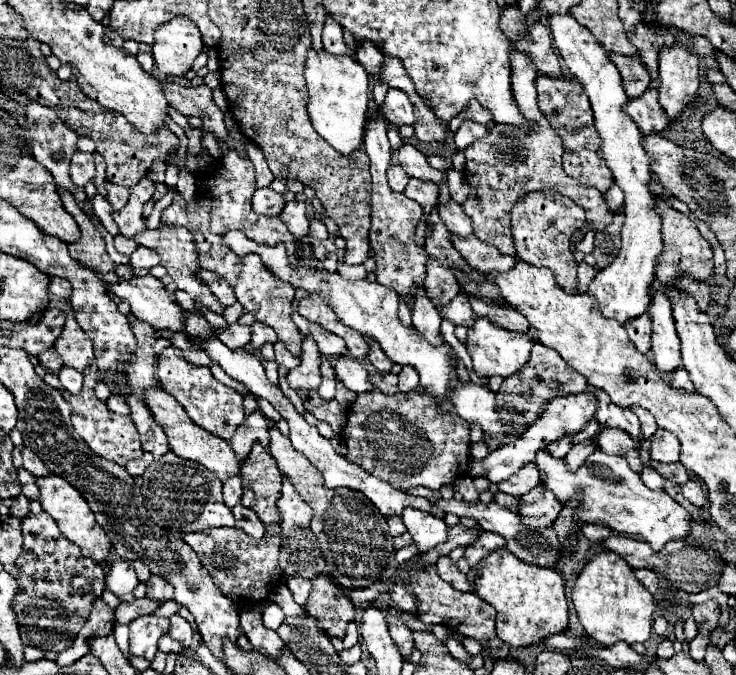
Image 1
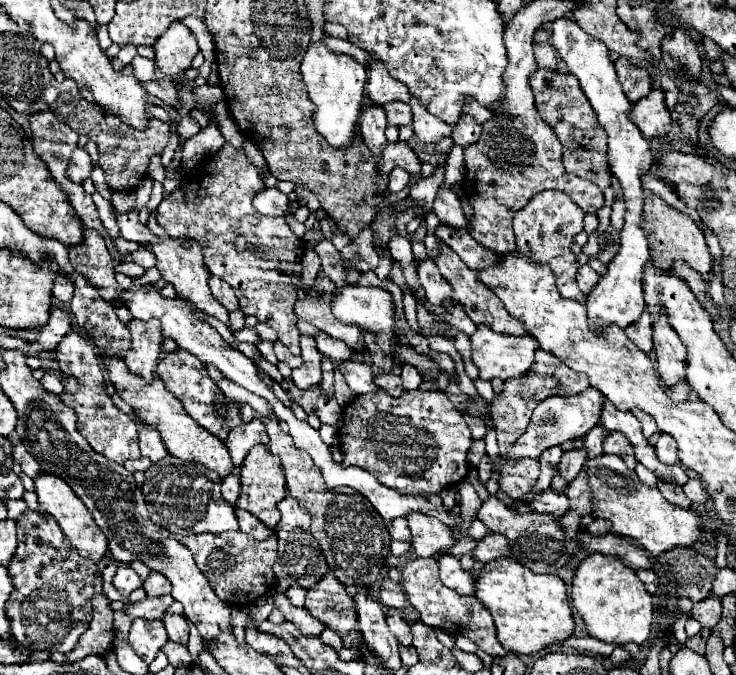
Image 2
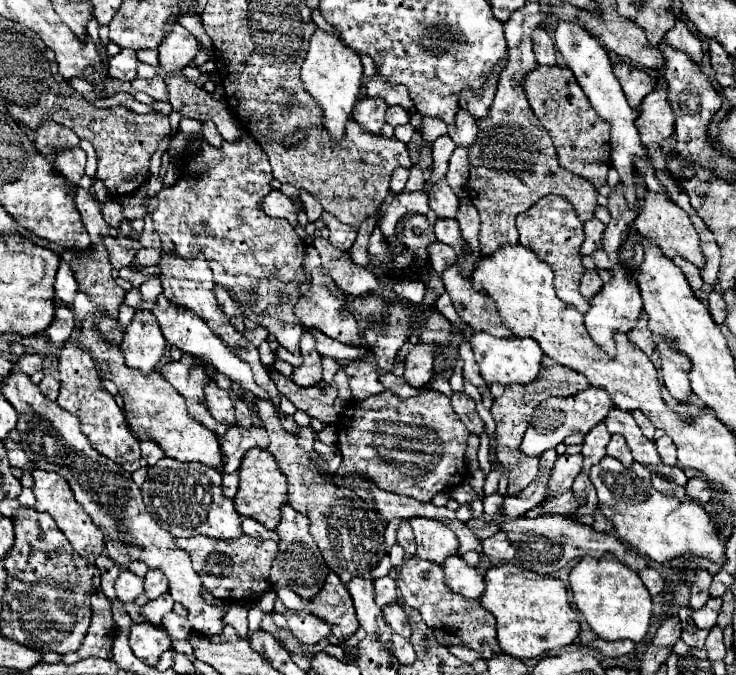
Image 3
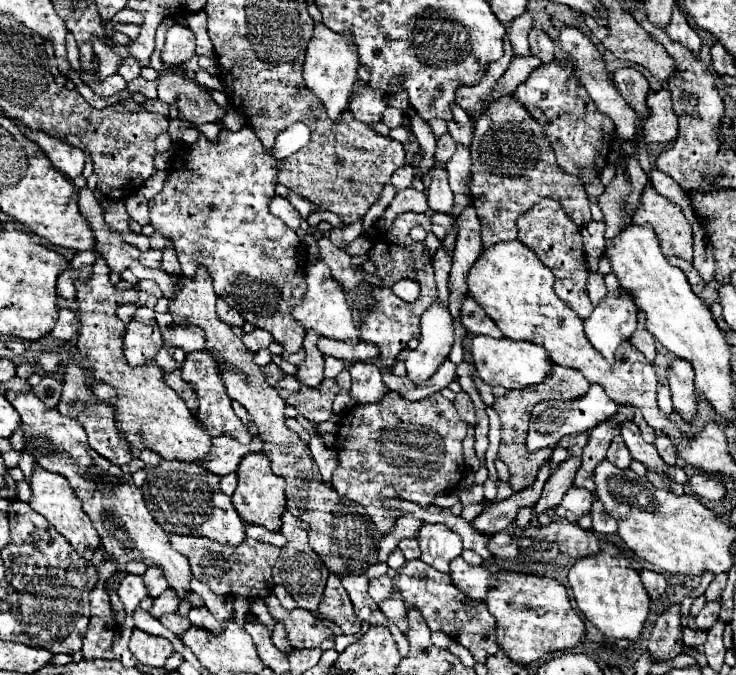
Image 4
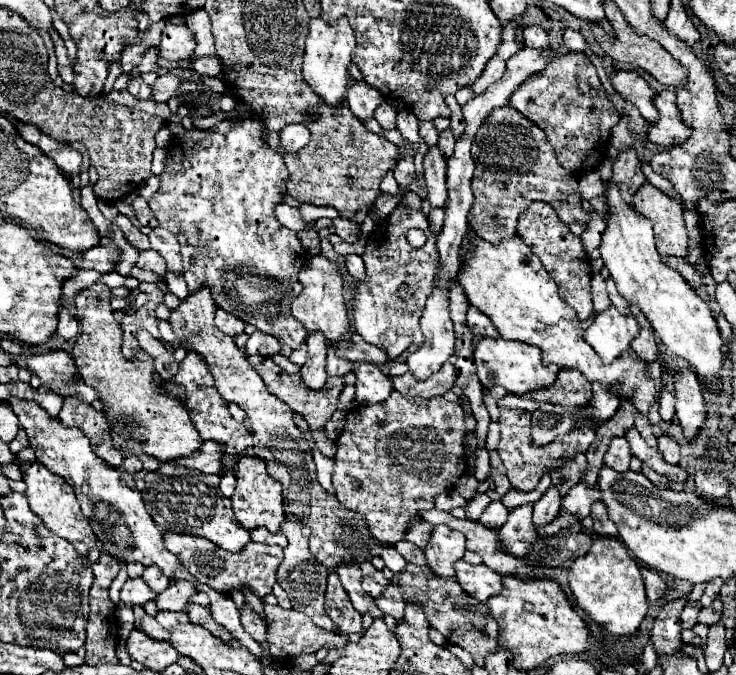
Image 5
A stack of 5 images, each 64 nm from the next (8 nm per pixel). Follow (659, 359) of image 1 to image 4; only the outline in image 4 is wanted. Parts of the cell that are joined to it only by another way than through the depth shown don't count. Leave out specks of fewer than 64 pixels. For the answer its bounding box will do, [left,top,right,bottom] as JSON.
[666,356,696,422]

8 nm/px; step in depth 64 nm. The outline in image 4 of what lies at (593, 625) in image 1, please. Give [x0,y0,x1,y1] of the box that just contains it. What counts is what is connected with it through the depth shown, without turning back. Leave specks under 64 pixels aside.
[568,542,650,642]

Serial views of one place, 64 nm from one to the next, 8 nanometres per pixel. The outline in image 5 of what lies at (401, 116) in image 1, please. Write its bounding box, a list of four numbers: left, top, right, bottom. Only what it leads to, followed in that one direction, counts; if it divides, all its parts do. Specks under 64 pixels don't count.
[374,102,396,130]

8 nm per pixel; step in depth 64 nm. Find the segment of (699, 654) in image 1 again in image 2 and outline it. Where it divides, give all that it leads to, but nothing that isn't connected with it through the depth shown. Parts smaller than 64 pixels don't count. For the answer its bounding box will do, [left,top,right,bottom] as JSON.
[686,630,710,654]

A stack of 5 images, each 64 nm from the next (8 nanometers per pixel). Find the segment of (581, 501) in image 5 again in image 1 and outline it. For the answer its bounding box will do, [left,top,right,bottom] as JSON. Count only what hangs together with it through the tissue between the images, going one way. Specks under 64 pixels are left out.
[518,486,562,528]

